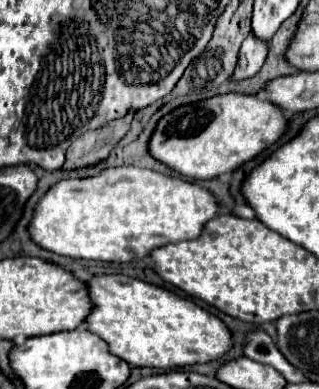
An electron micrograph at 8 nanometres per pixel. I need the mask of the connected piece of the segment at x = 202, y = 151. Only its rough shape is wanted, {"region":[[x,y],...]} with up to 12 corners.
{"region":[[217,94],[157,122],[147,150],[191,180],[285,134],[265,98]]}

